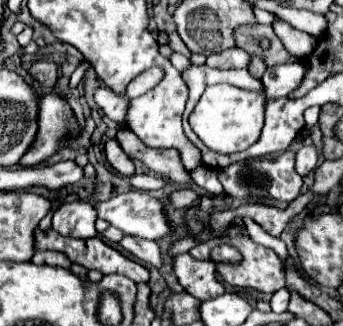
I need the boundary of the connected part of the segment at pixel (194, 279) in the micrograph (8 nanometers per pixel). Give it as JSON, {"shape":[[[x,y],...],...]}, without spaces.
{"shape":[[[227,244],[215,247],[208,260],[196,260],[190,254],[174,256],[174,274],[184,292],[202,302],[224,294],[224,286],[216,278],[216,264],[218,261],[225,261],[225,255],[221,251],[229,251],[229,261],[234,261],[234,258],[237,263],[241,261],[242,256],[238,249]]]}

